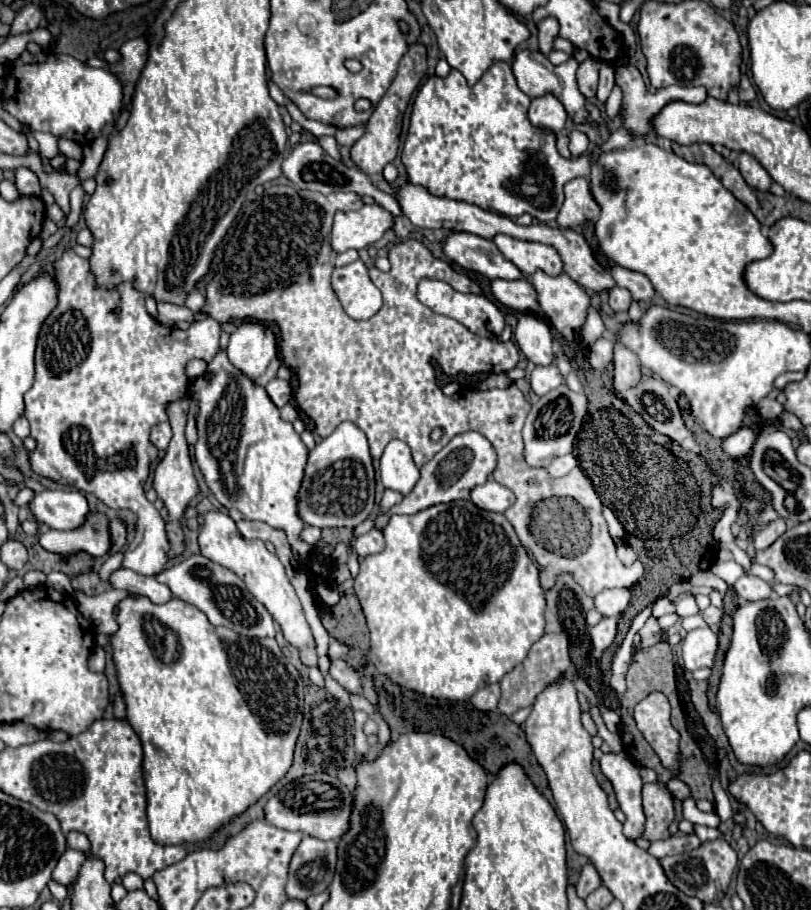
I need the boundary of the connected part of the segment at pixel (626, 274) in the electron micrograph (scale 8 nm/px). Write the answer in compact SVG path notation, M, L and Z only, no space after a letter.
M613 266L611 276L615 278L617 286L631 292L635 302L651 302L655 298L655 288L651 286L651 282L649 282L649 278L645 274Z

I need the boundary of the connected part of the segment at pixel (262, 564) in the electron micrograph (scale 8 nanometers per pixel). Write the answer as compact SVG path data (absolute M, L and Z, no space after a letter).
M213 510L213 512L205 514L205 522L199 530L199 546L201 546L201 554L205 558L233 570L245 582L249 592L269 610L273 620L279 622L285 640L299 650L303 666L307 666L307 668L317 666L317 662L319 662L317 644L315 644L313 632L305 620L301 602L299 602L291 582L287 580L283 564L279 564L279 558L265 548L265 542L263 540L247 540L247 538L239 536L235 522L229 516Z

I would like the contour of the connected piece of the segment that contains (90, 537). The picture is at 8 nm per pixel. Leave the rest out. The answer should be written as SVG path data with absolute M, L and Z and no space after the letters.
M89 512L83 526L67 532L47 530L39 538L41 548L59 556L73 556L79 552L87 552L91 558L99 558L109 554L111 550L111 534L109 534L109 518L99 512Z

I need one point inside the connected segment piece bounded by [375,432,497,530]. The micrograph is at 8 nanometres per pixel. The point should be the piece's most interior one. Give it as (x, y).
(468, 460)

